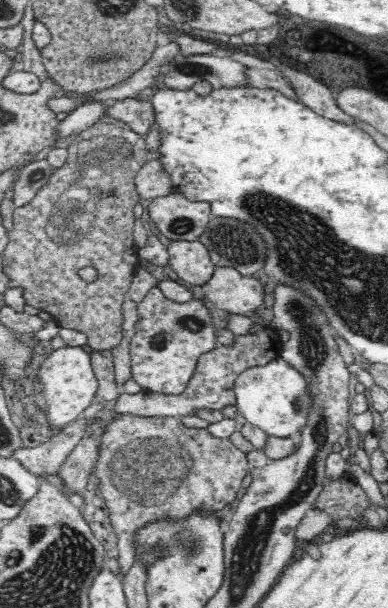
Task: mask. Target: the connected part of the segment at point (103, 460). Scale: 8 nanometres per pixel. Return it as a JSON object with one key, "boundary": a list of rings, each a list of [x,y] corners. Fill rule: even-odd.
{"boundary":[[[122,413],[101,435],[100,457],[95,465],[100,495],[109,508],[109,521],[117,538],[120,575],[132,567],[137,557],[138,530],[160,520],[185,520],[194,512],[217,512],[236,499],[249,473],[246,453],[229,439],[214,437],[207,428],[184,427],[177,417],[140,417]]]}

